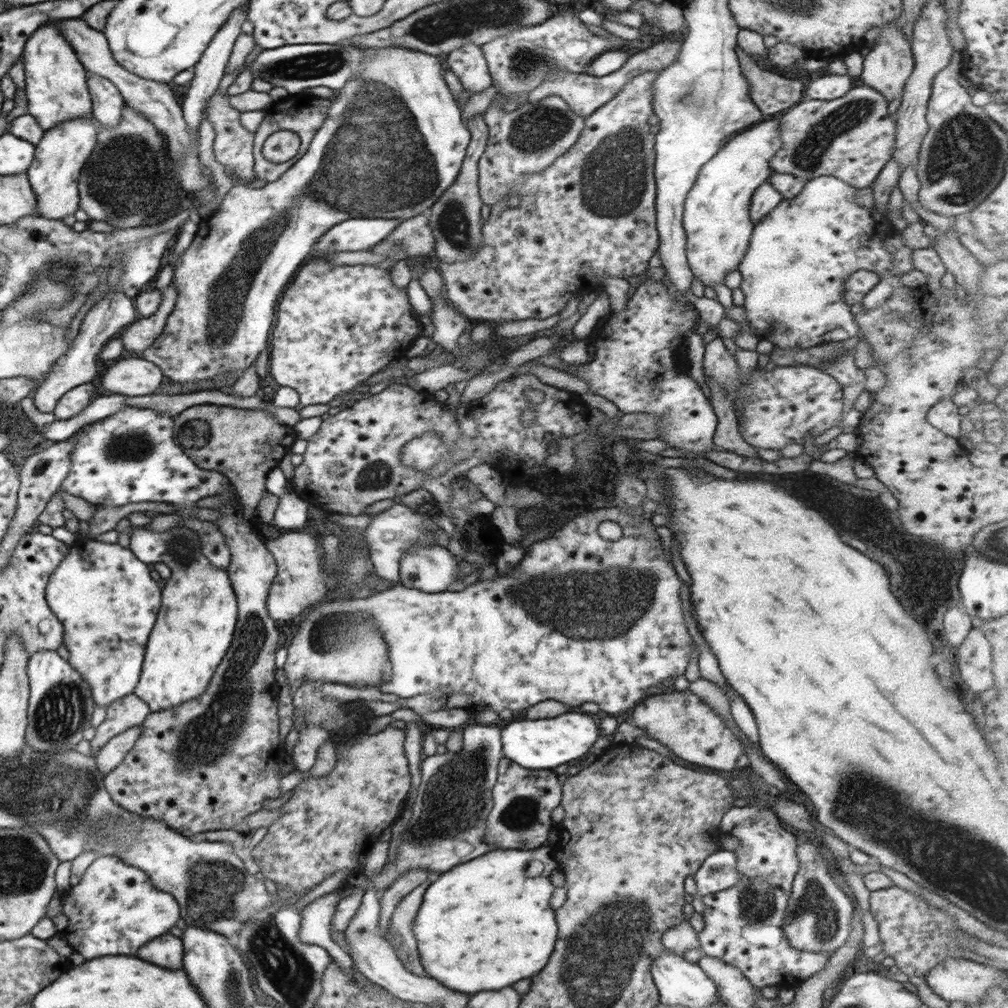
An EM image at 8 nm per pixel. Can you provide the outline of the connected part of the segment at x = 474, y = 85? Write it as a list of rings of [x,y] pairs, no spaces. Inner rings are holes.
[[[463,44],[445,55],[443,60],[445,68],[458,76],[470,96],[493,85],[483,50],[476,44]]]

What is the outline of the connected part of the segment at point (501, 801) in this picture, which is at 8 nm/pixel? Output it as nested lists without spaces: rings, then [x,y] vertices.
[[[503,756],[497,775],[492,787],[494,804],[485,822],[485,841],[508,850],[534,850],[542,847],[552,829],[552,810],[561,804],[563,795],[558,774],[554,774],[553,769],[527,769]]]

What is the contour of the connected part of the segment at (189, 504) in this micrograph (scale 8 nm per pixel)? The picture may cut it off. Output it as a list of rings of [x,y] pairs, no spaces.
[[[125,406],[124,410],[92,422],[75,432],[69,439],[73,440],[72,466],[62,481],[61,490],[87,500],[100,507],[124,506],[130,502],[166,502],[178,506],[180,511],[174,514],[181,520],[179,526],[189,528],[196,533],[201,542],[201,551],[216,568],[228,568],[231,561],[230,549],[225,538],[214,521],[204,521],[195,517],[198,508],[195,502],[206,496],[212,496],[226,489],[232,489],[229,478],[214,470],[200,469],[191,459],[190,452],[174,442],[175,416],[158,413],[148,408]]]

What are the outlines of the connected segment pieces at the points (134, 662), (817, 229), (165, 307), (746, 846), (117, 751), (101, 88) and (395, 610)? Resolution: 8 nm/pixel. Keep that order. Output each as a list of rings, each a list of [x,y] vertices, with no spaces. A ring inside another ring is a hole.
[[[78,538],[76,543],[69,547],[68,554],[64,560],[54,570],[54,573],[49,579],[47,588],[45,590],[45,598],[52,613],[63,624],[64,637],[63,644],[70,653],[68,662],[72,665],[74,670],[77,670],[84,680],[90,685],[92,691],[92,698],[95,706],[107,708],[111,702],[118,701],[119,698],[127,697],[134,692],[139,681],[139,676],[142,670],[143,660],[146,655],[146,646],[151,630],[155,625],[159,611],[161,610],[162,596],[162,582],[156,577],[152,566],[144,564],[136,555],[129,549],[122,547],[120,543],[104,543],[97,541],[96,538]]]
[[[828,176],[813,178],[807,181],[800,194],[797,194],[791,199],[783,198],[775,209],[772,209],[766,217],[761,218],[754,224],[748,249],[746,249],[738,268],[743,278],[739,288],[742,289],[745,296],[743,307],[746,311],[747,322],[749,322],[752,329],[755,329],[759,337],[768,340],[768,342],[772,342],[775,347],[779,346],[780,348],[792,348],[796,346],[812,348],[812,346],[818,346],[826,342],[840,342],[842,340],[848,340],[848,338],[852,338],[852,336],[857,336],[859,334],[859,323],[855,321],[855,317],[851,314],[849,304],[843,301],[843,284],[845,280],[857,270],[875,272],[879,274],[879,281],[875,288],[872,289],[874,294],[870,292],[870,294],[864,298],[864,306],[866,306],[868,310],[872,310],[878,309],[886,304],[889,298],[895,293],[895,290],[903,286],[900,276],[891,273],[891,268],[893,268],[893,256],[891,252],[884,247],[886,240],[897,235],[897,233],[897,230],[890,223],[889,219],[886,218],[886,211],[880,204],[876,203],[870,208],[860,206],[860,204],[856,202],[856,189],[847,182],[836,177]]]
[[[170,284],[163,290],[161,303],[152,316],[136,320],[120,332],[119,336],[124,348],[134,356],[142,356],[142,353],[164,332],[163,328],[175,307],[176,299],[176,287]]]
[[[772,809],[759,810],[755,816],[741,822],[729,833],[740,840],[740,845],[734,851],[738,870],[741,872],[740,882],[726,890],[702,897],[705,909],[703,919],[705,926],[698,934],[700,948],[706,956],[719,958],[730,966],[735,966],[753,984],[761,989],[765,986],[794,987],[807,978],[825,969],[833,951],[800,952],[790,946],[783,929],[784,915],[791,897],[792,883],[799,871],[797,846],[800,838],[794,832],[782,827],[780,818]]]
[[[142,725],[133,726],[131,729],[112,737],[95,754],[98,770],[103,772],[103,776],[106,776],[124,760],[126,753],[134,746],[141,731]]]
[[[85,70],[85,73],[95,122],[100,123],[102,129],[116,127],[121,122],[122,107],[125,104],[119,89],[96,72]]]
[[[642,506],[636,510],[600,507],[594,511],[586,511],[560,526],[550,538],[532,543],[526,549],[522,560],[513,569],[504,574],[497,573],[495,575],[496,577],[493,579],[476,582],[462,592],[424,593],[406,586],[396,586],[392,590],[388,588],[383,592],[376,593],[376,596],[364,598],[364,600],[359,597],[346,600],[346,606],[342,606],[344,613],[364,613],[368,621],[372,621],[373,626],[382,633],[382,639],[388,645],[388,658],[392,663],[392,678],[390,681],[380,684],[379,690],[382,693],[395,694],[400,698],[426,694],[431,690],[443,690],[448,696],[454,692],[469,694],[471,705],[468,710],[471,708],[475,708],[476,712],[491,710],[502,715],[506,714],[508,710],[531,708],[535,704],[548,700],[556,700],[564,702],[564,704],[568,702],[570,706],[595,702],[600,707],[600,711],[616,716],[628,712],[634,708],[633,706],[644,700],[646,698],[644,694],[648,688],[671,685],[677,676],[684,675],[692,653],[691,645],[694,645],[686,628],[682,609],[681,587],[684,582],[679,579],[672,561],[666,560],[660,536],[654,531],[654,525],[645,520]],[[604,520],[612,520],[621,526],[622,536],[619,540],[611,541],[598,535],[598,525]]]

